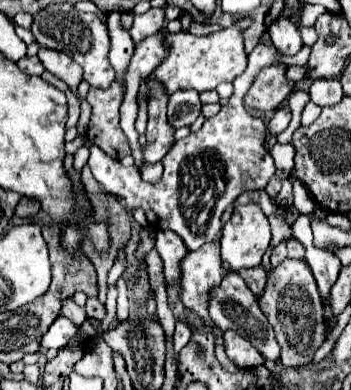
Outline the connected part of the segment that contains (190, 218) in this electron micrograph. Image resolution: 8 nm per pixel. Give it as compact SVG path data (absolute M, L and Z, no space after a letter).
M263 34L261 42L249 54L249 66L239 78L235 78L235 92L219 114L207 118L197 132L191 132L187 138L173 144L173 150L169 150L163 158L165 170L157 184L145 182L137 168L125 168L121 162L105 158L101 150L91 148L89 168L95 180L107 188L107 192L123 198L129 210L143 208L151 226L179 234L187 250L197 250L207 242L217 242L221 238L221 216L225 208L247 190L263 190L275 174L273 158L265 148L267 126L261 118L251 116L245 110L243 94L249 90L259 68L269 66L269 62L283 62L287 66L305 65L311 47L304 45L297 55L289 57L279 54L275 46L267 46L265 42L269 42L269 34Z

